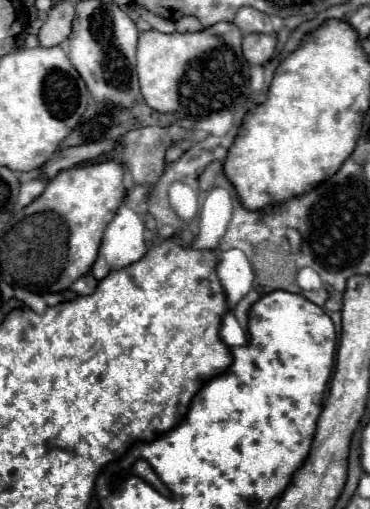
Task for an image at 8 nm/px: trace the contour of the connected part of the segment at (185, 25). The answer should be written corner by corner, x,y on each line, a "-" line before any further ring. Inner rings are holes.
181,17
175,25
177,25
179,33
201,33
201,29
203,29
195,17

